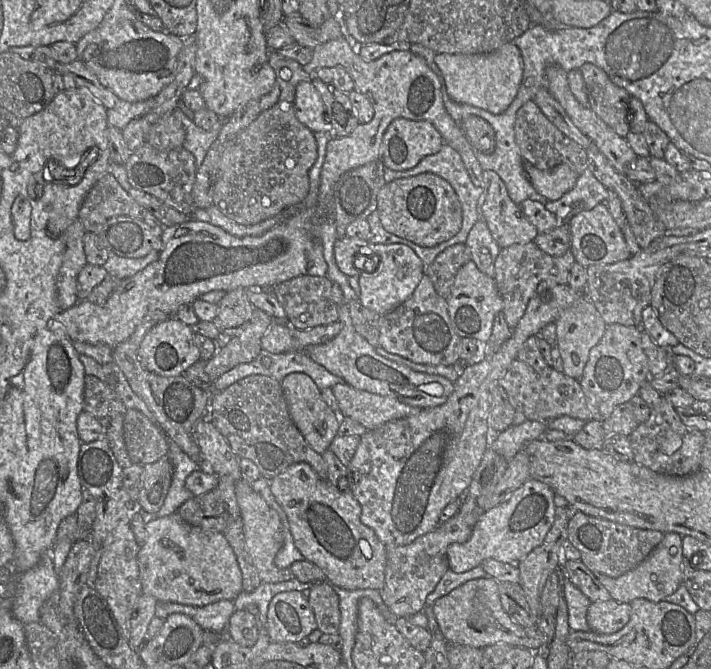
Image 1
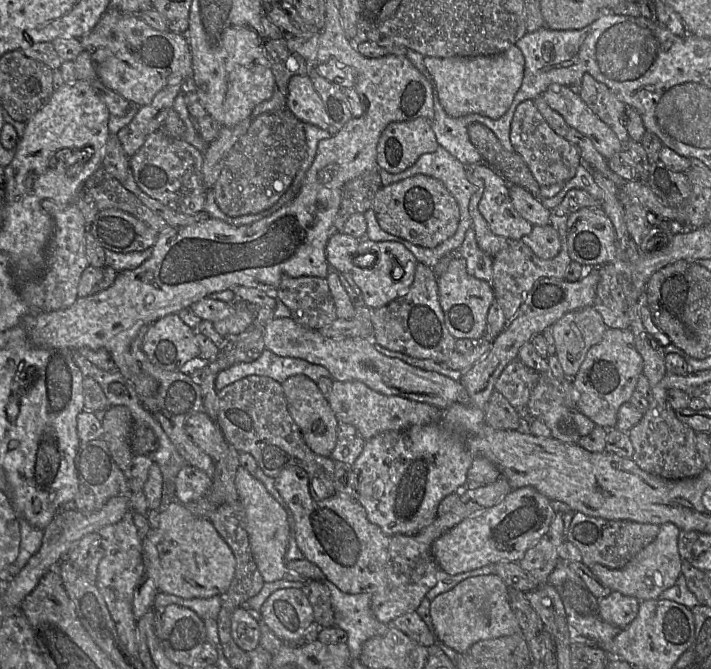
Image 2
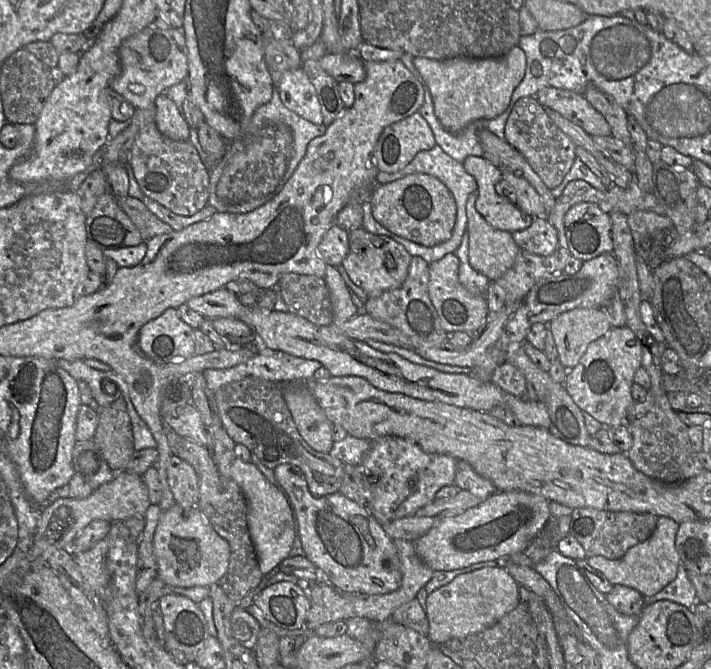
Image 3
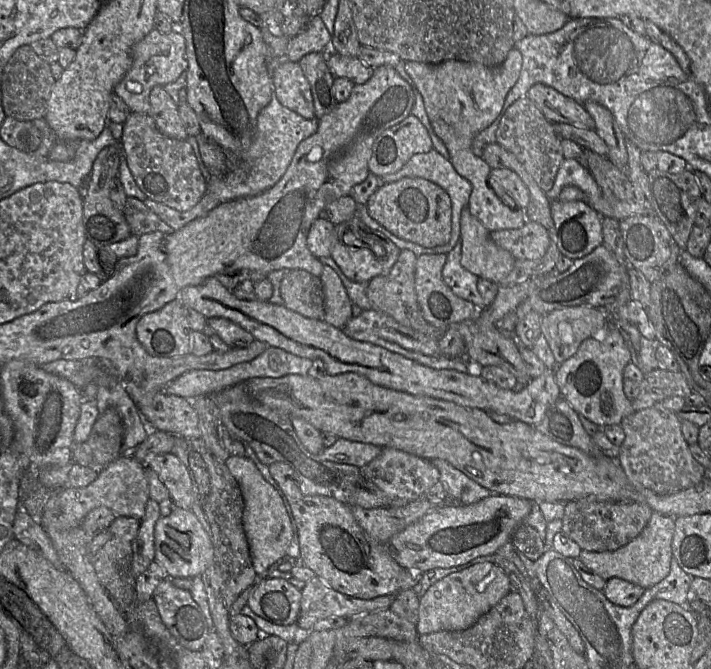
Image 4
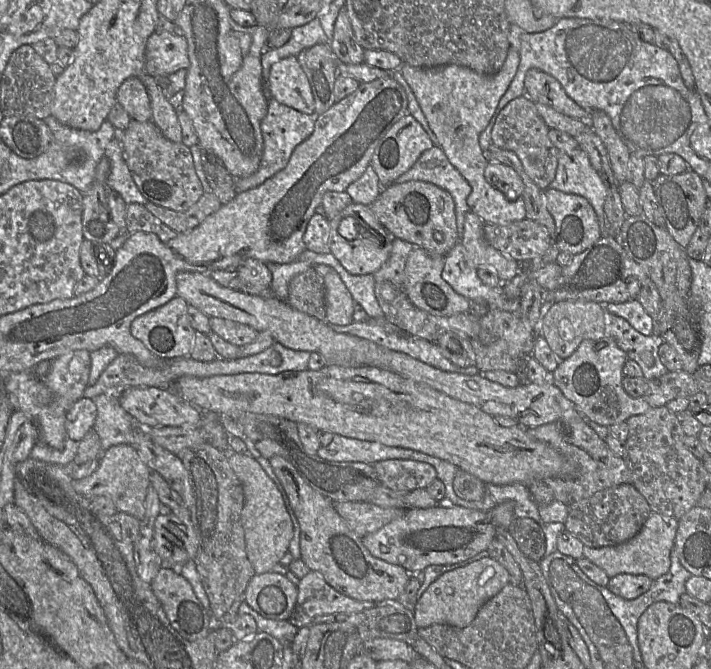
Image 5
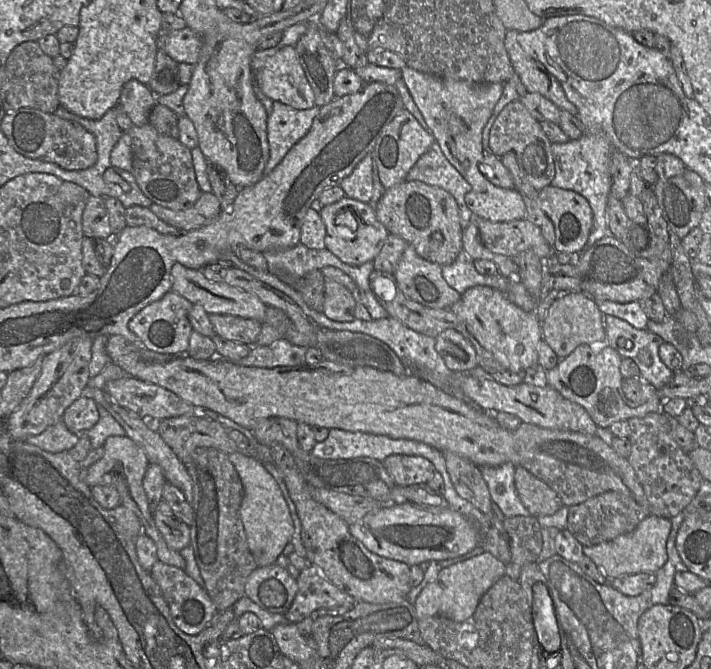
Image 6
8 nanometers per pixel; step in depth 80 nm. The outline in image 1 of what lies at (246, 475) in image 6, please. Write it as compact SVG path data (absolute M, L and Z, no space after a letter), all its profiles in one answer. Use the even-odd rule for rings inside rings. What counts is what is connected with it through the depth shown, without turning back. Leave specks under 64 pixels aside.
M245 478L235 484L235 493L243 522L243 531L247 552L256 567L262 583L277 583L283 580L283 570L279 569L274 559L283 545L283 526L278 513L268 506L263 497L255 492L251 482Z

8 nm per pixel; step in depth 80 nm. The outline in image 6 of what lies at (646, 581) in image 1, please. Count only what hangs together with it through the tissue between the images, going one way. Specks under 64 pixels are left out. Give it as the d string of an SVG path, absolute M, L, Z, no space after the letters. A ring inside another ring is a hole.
M650 514L628 534L598 545L583 546L583 554L588 556L608 579L642 572L656 573L667 561L666 543L670 531L670 519Z

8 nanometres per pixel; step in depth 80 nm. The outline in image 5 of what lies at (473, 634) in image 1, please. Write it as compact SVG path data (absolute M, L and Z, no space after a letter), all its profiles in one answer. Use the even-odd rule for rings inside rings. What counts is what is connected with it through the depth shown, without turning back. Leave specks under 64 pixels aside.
M490 556L440 575L425 590L414 608L414 619L418 628L433 624L444 624L464 628L471 624L486 601L499 593L511 582L508 571Z

